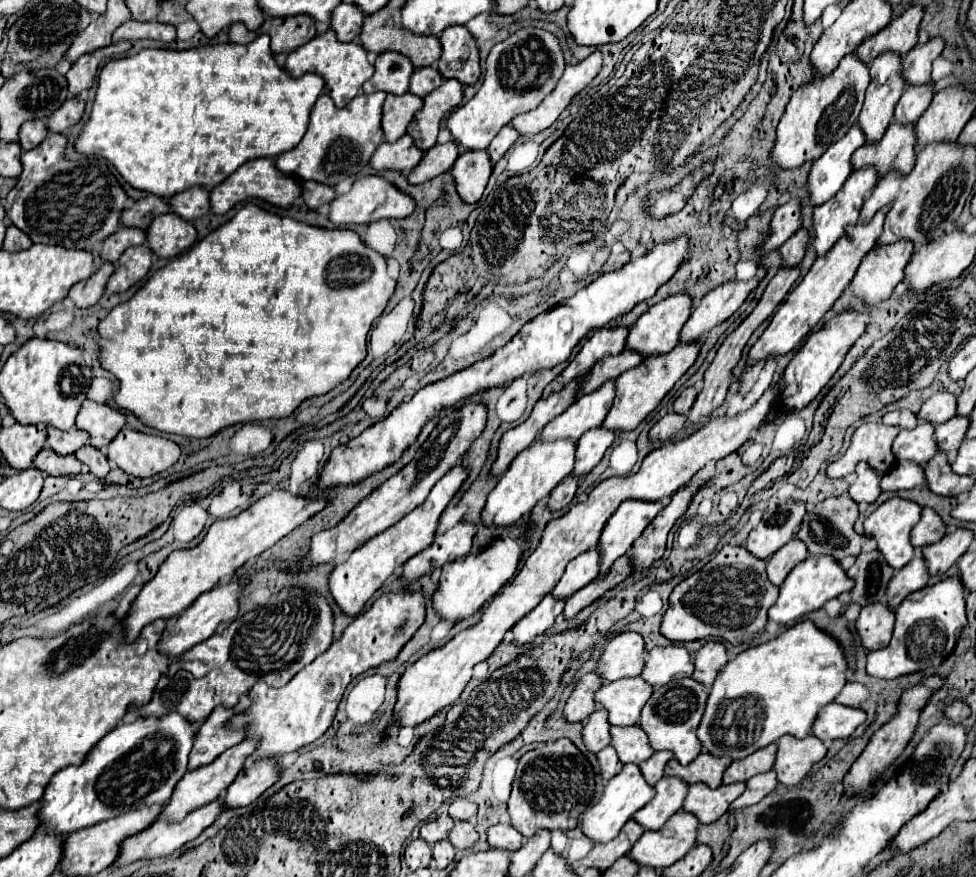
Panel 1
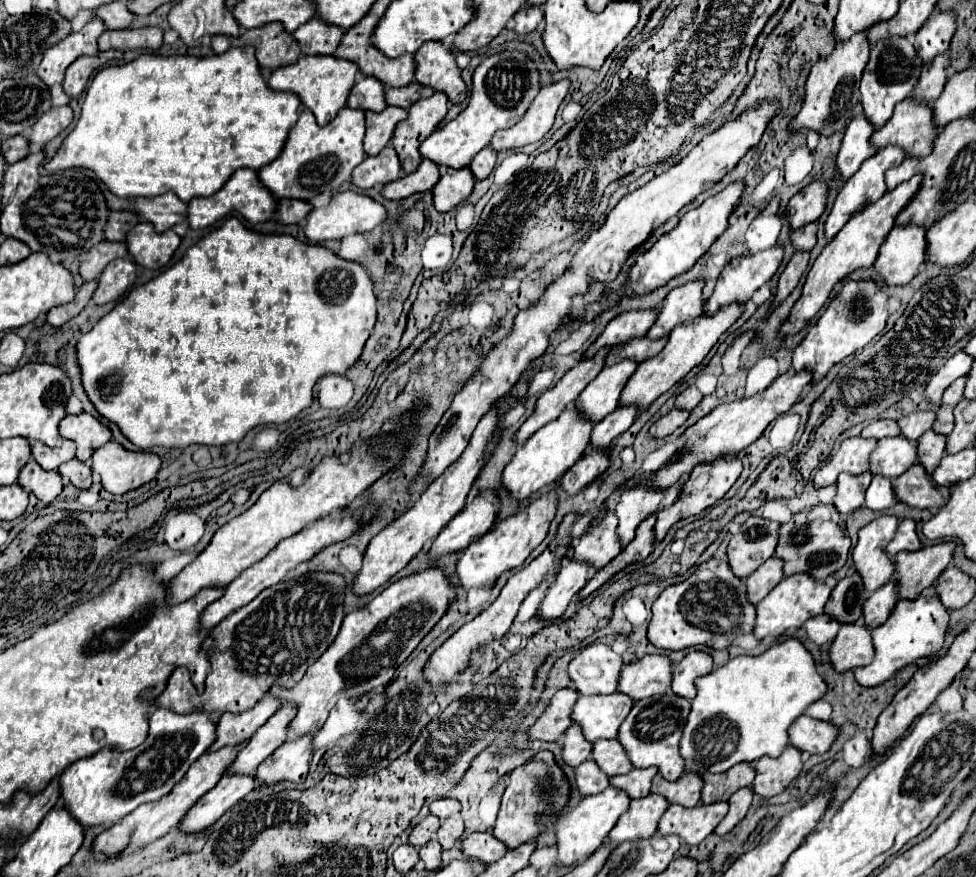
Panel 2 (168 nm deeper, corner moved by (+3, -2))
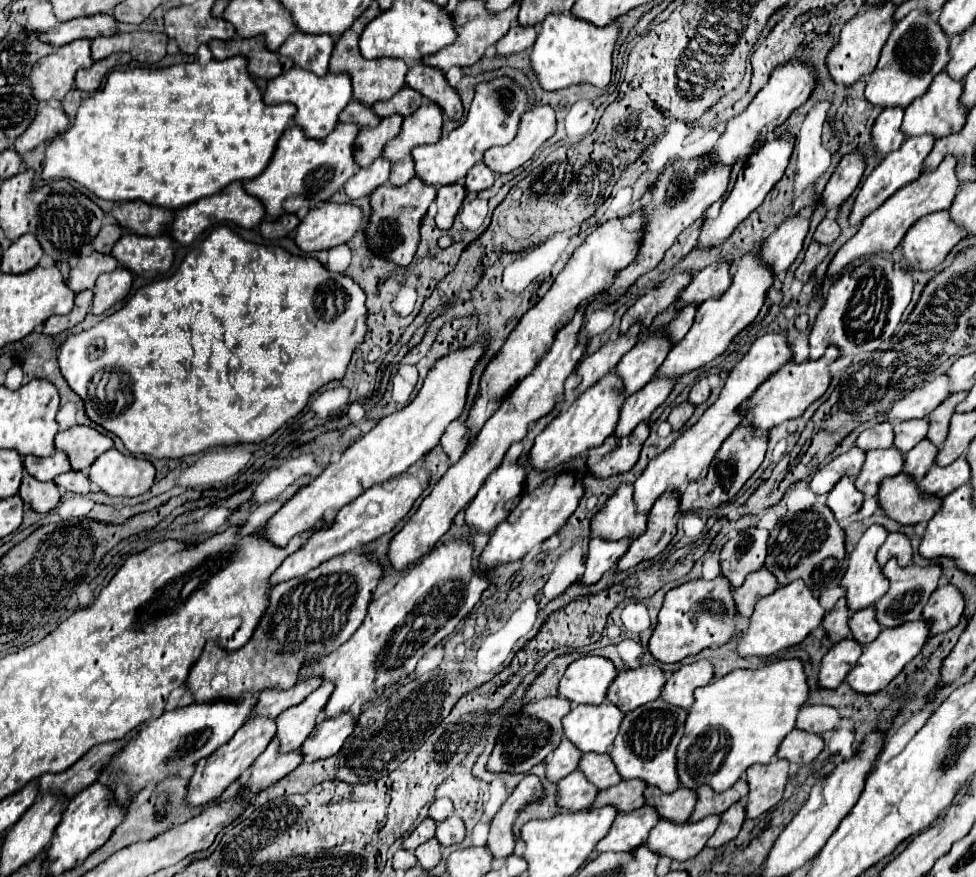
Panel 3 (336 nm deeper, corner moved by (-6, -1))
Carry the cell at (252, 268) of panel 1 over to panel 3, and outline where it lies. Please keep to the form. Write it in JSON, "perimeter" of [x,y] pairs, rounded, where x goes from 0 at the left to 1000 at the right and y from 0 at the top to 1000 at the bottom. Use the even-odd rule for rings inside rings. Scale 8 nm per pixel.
{"perimeter":[[[223,258],[215,265],[215,269],[209,276],[205,276],[205,281],[197,283],[191,290],[184,306],[174,317],[166,317],[162,322],[143,328],[135,340],[131,340],[131,344],[121,356],[113,358],[111,363],[107,363],[96,374],[84,381],[70,383],[61,395],[59,417],[70,440],[86,456],[88,474],[96,483],[121,497],[127,504],[129,513],[133,513],[135,518],[150,518],[158,522],[189,522],[195,518],[205,518],[217,509],[268,504],[275,497],[279,497],[289,483],[293,483],[297,477],[305,474],[311,468],[316,454],[326,442],[330,442],[340,433],[350,433],[363,399],[367,397],[367,392],[373,388],[375,381],[373,342],[375,335],[357,315],[340,312],[328,299],[320,294],[299,292],[285,281],[266,281],[252,276],[244,267],[240,267],[234,258]]]}

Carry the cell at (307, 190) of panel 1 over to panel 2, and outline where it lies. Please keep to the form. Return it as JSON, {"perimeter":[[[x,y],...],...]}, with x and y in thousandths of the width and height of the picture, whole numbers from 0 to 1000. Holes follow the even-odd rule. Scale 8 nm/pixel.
{"perimeter":[[[288,227],[284,241],[286,241],[286,252],[288,254],[306,254],[310,252],[321,234],[310,227]]]}

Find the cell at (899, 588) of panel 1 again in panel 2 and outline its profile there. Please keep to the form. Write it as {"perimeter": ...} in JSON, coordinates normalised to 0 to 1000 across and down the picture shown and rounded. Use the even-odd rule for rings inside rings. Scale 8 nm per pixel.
{"perimeter":[[[913,660],[911,665],[907,665],[899,674],[894,674],[892,681],[888,683],[888,688],[884,690],[886,710],[892,717],[907,710],[909,704],[913,701],[915,692],[917,692],[917,688],[919,688],[919,683],[921,683],[921,667],[919,667],[919,662]]]}

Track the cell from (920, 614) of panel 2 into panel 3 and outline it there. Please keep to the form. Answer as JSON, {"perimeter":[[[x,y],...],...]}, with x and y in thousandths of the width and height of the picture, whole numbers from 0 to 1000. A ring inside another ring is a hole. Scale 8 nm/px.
{"perimeter":[[[943,707],[928,709],[926,714],[922,714],[922,718],[904,718],[895,732],[883,737],[883,748],[879,750],[877,759],[869,766],[865,778],[879,791],[902,789],[945,741],[949,730],[951,730],[951,721],[947,721],[947,709],[943,709]]]}

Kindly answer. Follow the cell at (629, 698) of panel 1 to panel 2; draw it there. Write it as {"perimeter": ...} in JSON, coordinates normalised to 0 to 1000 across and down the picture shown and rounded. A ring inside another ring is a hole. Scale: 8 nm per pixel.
{"perimeter":[[[640,790],[624,792],[603,792],[593,795],[587,808],[587,822],[597,829],[597,838],[603,845],[610,843],[628,843],[634,836],[634,827],[649,806],[649,797]]]}

